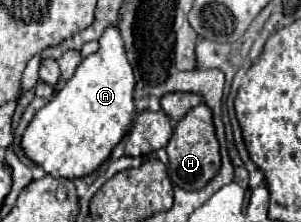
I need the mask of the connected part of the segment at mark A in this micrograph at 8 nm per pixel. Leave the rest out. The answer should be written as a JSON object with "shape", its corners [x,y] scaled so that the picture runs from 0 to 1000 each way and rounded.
{"shape":[[[365,113],[332,167],[332,221],[286,257],[239,356],[113,518],[73,608],[73,680],[186,806],[246,815],[306,788],[432,581],[439,473],[445,329],[405,221],[399,140]]]}

